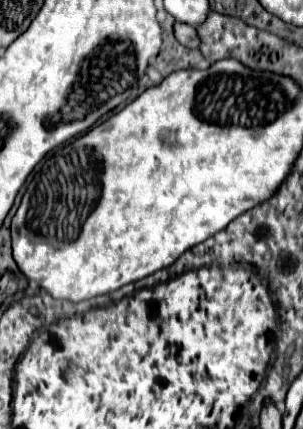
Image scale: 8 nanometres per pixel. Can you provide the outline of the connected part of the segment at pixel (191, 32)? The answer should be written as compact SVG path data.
M175 22L175 24L173 24L173 34L175 34L175 38L177 38L183 46L187 46L187 48L197 48L197 46L199 46L197 32L195 32L195 28L189 26L189 24L179 24L179 22Z

